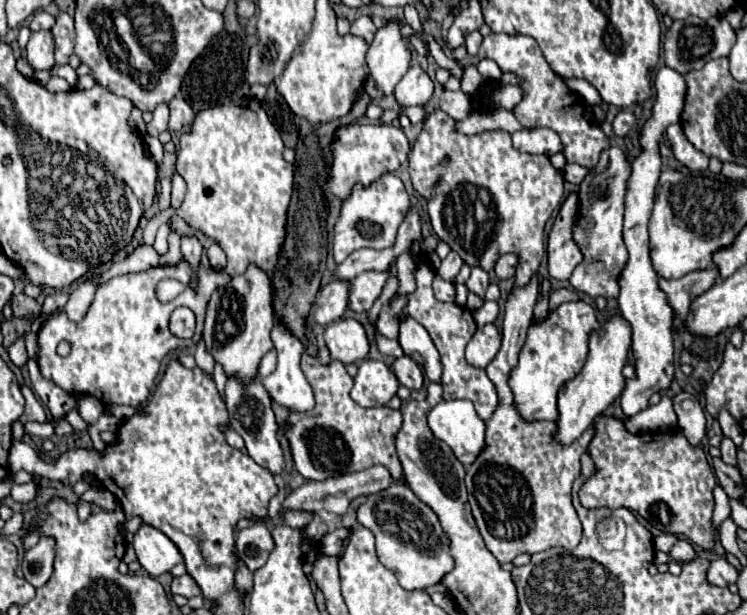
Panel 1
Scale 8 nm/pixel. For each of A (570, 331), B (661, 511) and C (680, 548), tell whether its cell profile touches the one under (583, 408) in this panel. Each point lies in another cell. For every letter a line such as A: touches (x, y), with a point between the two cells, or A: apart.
A: touches (578, 372)
B: touches (595, 417)
C: apart

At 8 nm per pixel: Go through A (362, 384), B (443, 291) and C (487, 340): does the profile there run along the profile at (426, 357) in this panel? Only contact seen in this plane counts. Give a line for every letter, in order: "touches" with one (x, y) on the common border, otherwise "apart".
A: apart
B: apart
C: apart

